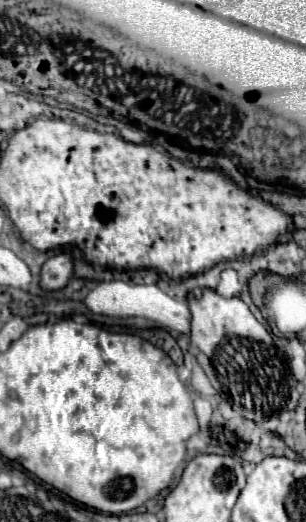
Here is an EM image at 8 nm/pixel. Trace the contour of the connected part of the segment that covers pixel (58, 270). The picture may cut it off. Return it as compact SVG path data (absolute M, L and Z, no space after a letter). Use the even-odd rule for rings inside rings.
M58 253L42 265L40 287L44 291L58 291L66 287L70 277L72 277L72 259L66 253Z

